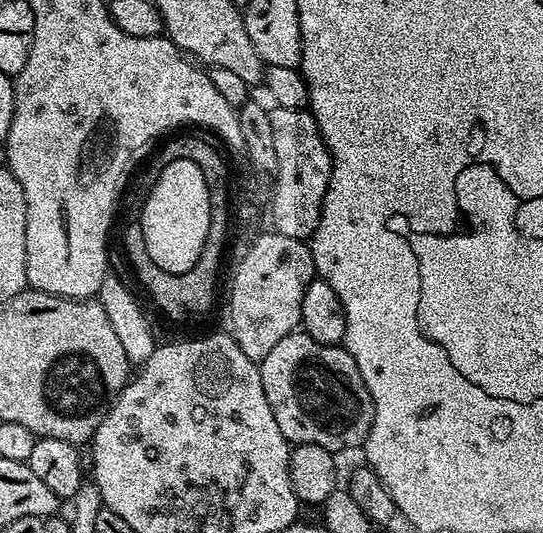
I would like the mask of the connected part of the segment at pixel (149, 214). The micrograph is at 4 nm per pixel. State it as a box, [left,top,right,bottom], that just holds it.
[140,159,210,273]

